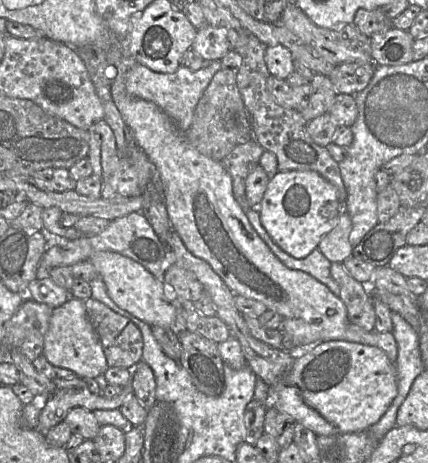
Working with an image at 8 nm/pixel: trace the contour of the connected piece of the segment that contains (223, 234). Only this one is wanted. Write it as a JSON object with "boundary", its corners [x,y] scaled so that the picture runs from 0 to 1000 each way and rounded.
{"boundary":[[[285,104],[285,136],[278,136],[278,145],[273,145],[273,162],[259,186],[262,212],[292,268],[306,281],[318,311],[339,328],[367,365],[397,484],[439,542],[479,562],[549,637],[605,650],[626,670],[657,680],[654,715],[661,724],[673,726],[673,734],[685,745],[682,758],[689,762],[752,739],[797,734],[883,749],[923,786],[930,749],[918,721],[914,717],[860,717],[822,700],[813,689],[808,661],[794,641],[783,639],[764,618],[722,592],[671,579],[586,488],[547,425],[542,384],[521,352],[472,335],[449,317],[435,298],[435,287],[425,287],[400,255],[364,225],[308,210],[297,201],[294,160],[311,136],[320,134],[306,119],[304,125],[290,123]]]}

